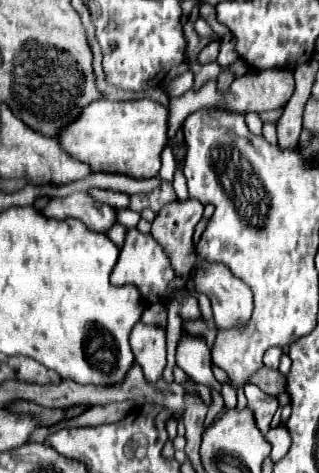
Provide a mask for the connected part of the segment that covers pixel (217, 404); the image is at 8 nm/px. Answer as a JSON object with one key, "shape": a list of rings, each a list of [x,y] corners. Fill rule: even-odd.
{"shape":[[[211,390],[211,393],[212,393],[212,403],[210,404],[210,407],[208,407],[206,419],[204,421],[204,428],[205,429],[210,425],[212,420],[215,418],[215,416],[224,407],[224,401],[223,401],[222,394],[220,392],[215,391],[215,390]]]}

